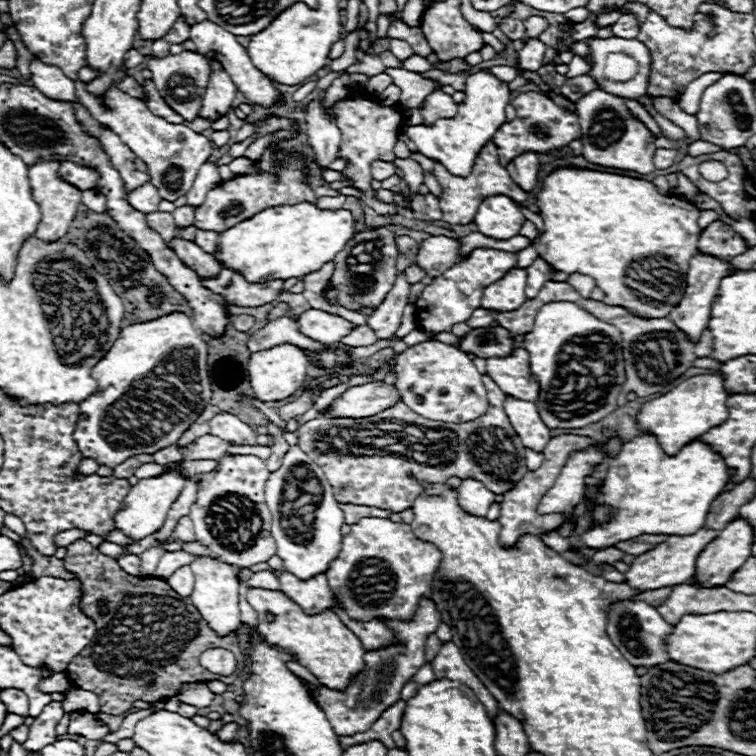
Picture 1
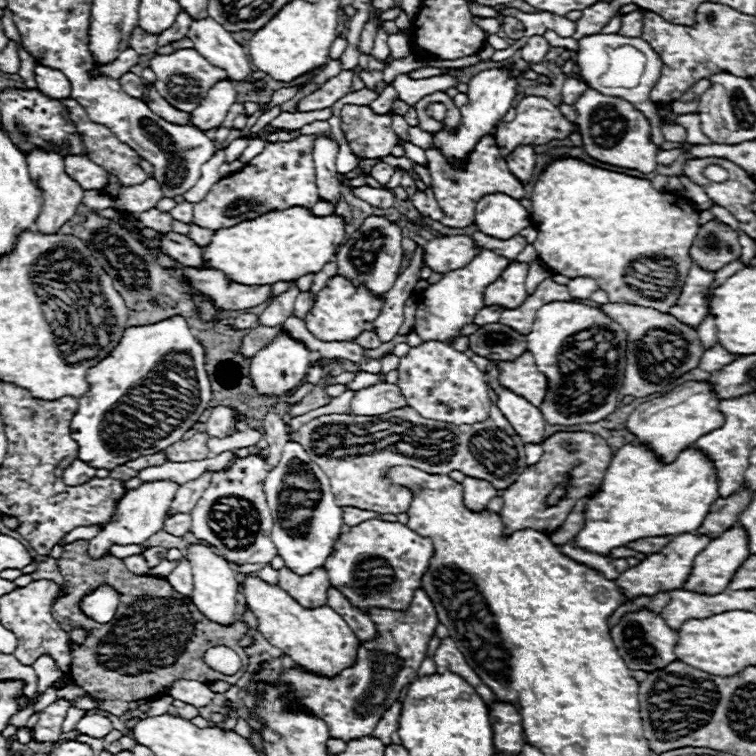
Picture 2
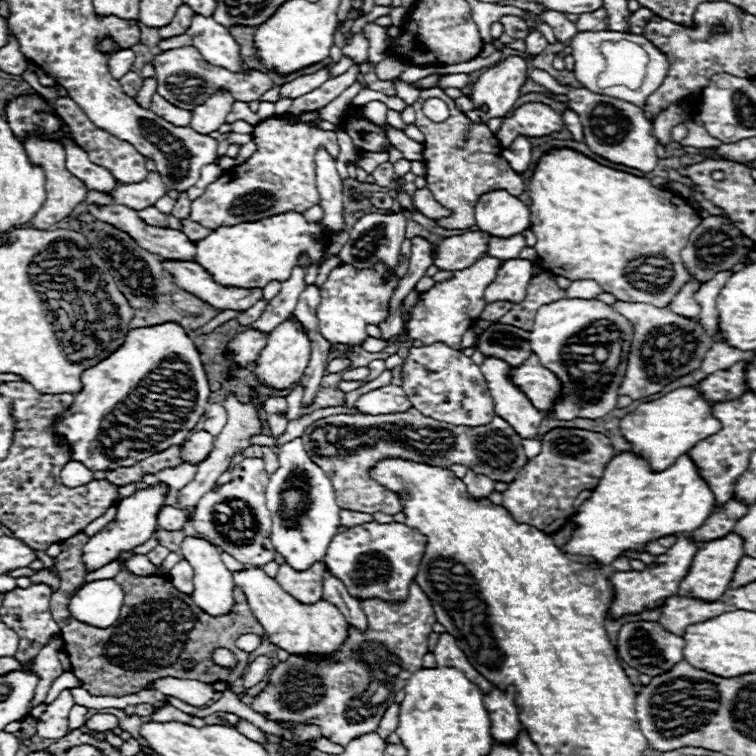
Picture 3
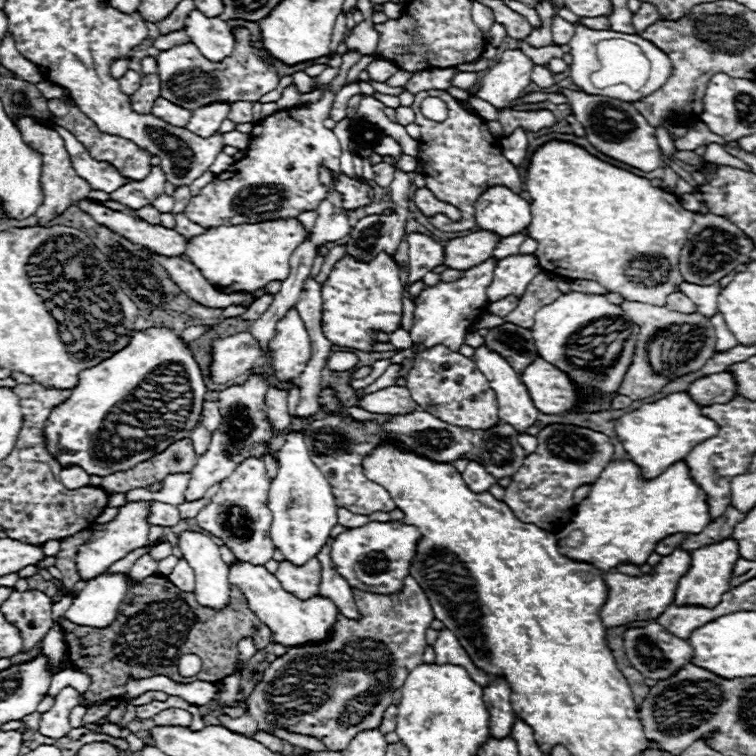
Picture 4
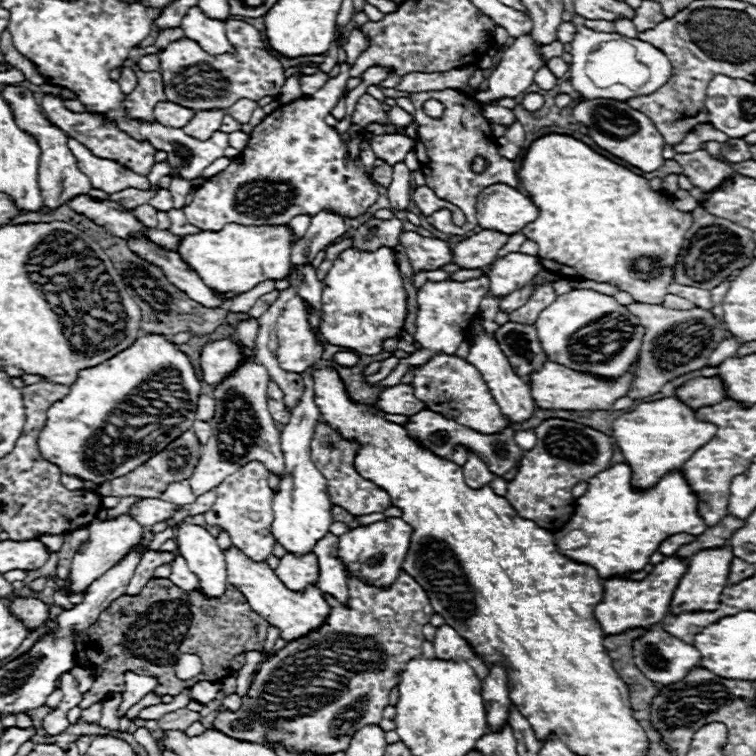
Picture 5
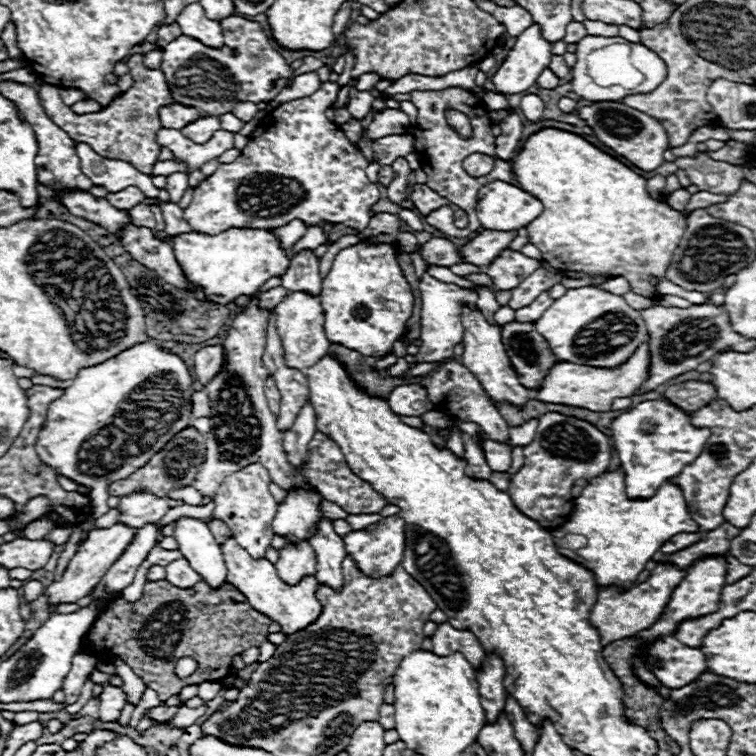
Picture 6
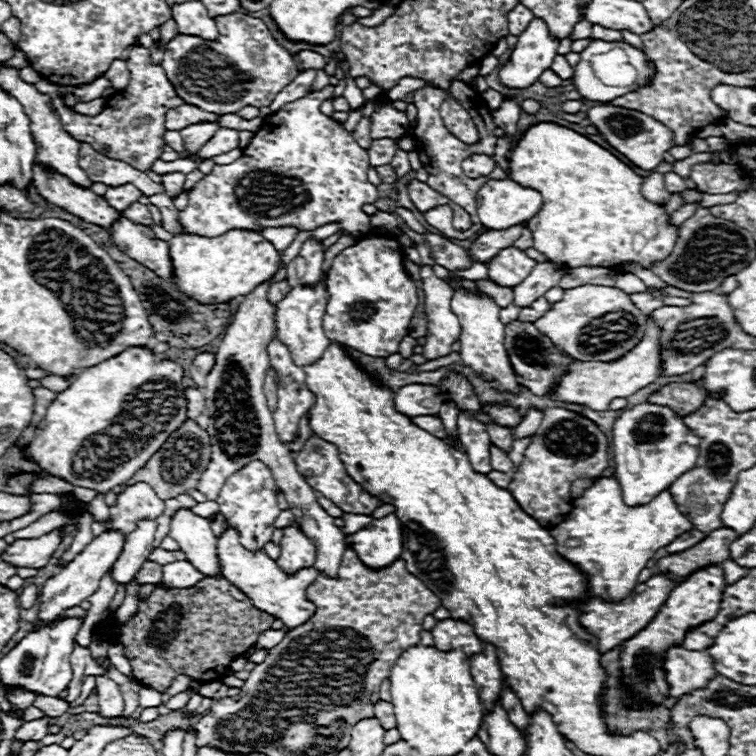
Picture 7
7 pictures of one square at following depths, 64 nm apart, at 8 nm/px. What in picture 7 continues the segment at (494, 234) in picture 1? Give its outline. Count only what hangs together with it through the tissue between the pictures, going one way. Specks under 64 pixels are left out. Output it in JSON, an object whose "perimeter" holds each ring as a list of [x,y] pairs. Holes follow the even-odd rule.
{"perimeter":[[[490,180],[478,192],[478,218],[488,230],[526,224],[542,208],[542,196],[512,180]]]}

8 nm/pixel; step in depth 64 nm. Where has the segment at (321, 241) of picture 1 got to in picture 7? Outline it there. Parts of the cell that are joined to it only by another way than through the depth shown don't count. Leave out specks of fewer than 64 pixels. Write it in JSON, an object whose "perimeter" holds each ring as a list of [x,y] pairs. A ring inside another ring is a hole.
{"perimeter":[[[228,230],[214,238],[176,234],[170,240],[170,258],[174,258],[174,284],[184,294],[206,304],[224,304],[236,296],[250,294],[284,266],[282,254],[254,230]]]}

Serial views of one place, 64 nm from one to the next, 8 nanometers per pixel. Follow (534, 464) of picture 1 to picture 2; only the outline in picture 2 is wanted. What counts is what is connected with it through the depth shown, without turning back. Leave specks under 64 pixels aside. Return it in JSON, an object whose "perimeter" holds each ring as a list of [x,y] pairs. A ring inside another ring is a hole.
{"perimeter":[[[526,444],[526,464],[534,466],[542,458],[542,444]]]}

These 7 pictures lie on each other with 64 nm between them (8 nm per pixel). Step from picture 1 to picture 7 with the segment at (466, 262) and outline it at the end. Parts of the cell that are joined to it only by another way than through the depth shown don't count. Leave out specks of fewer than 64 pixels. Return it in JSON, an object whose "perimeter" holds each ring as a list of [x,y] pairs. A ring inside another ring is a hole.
{"perimeter":[[[422,266],[420,278],[424,290],[424,312],[428,320],[426,344],[422,346],[422,354],[426,360],[436,360],[452,352],[452,344],[458,342],[462,326],[450,308],[450,300],[454,294],[452,286],[440,280],[432,272],[432,266]]]}

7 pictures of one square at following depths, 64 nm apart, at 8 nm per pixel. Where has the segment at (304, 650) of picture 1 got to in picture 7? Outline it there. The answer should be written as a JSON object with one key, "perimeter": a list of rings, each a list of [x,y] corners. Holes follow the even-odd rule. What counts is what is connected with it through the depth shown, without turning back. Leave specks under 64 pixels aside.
{"perimeter":[[[228,528],[218,538],[218,554],[220,554],[224,578],[230,580],[234,586],[238,586],[238,590],[242,590],[258,610],[274,616],[276,620],[282,620],[286,630],[292,630],[294,626],[304,624],[306,618],[314,616],[314,604],[306,598],[306,590],[318,578],[318,570],[306,568],[294,576],[286,576],[278,568],[278,564],[264,554],[264,550],[260,550],[258,554],[246,550],[238,542],[238,532],[232,528]]]}

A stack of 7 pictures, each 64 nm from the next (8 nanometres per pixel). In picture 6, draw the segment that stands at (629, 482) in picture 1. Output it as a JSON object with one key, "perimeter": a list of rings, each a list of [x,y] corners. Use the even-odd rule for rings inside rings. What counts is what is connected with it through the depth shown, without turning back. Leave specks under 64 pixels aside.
{"perimeter":[[[616,468],[614,472],[592,478],[582,494],[574,498],[574,510],[568,522],[562,526],[562,532],[566,534],[574,532],[588,538],[588,546],[580,550],[560,552],[580,566],[588,566],[594,572],[598,586],[632,586],[638,574],[644,570],[646,562],[654,556],[654,552],[658,552],[660,546],[668,542],[674,534],[700,532],[700,526],[692,520],[682,490],[674,482],[674,478],[666,480],[650,498],[628,498],[624,476],[624,470]]]}

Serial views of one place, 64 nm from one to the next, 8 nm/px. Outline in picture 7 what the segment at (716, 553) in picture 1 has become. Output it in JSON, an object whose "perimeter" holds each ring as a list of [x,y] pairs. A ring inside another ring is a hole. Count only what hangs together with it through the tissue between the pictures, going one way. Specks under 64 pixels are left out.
{"perimeter":[[[712,564],[712,566],[692,572],[670,592],[670,598],[658,612],[658,618],[654,618],[654,622],[650,622],[650,626],[646,626],[646,630],[640,630],[634,638],[624,642],[624,650],[622,650],[622,658],[620,658],[622,674],[624,674],[626,686],[632,688],[632,692],[636,696],[650,700],[654,704],[662,704],[664,696],[670,690],[670,686],[666,684],[666,678],[664,678],[662,662],[660,662],[662,654],[672,644],[682,644],[688,628],[700,626],[702,622],[708,622],[710,618],[714,618],[718,614],[724,588],[726,588],[726,582],[724,582],[724,572],[720,566]]]}

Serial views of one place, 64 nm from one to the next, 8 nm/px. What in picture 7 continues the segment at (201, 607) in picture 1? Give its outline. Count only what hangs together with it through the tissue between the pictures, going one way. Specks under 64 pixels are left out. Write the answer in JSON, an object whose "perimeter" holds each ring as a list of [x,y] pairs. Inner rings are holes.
{"perimeter":[[[180,508],[170,520],[168,536],[180,544],[186,560],[190,560],[198,572],[204,576],[222,576],[222,566],[216,552],[216,536],[212,534],[210,522],[206,518]]]}

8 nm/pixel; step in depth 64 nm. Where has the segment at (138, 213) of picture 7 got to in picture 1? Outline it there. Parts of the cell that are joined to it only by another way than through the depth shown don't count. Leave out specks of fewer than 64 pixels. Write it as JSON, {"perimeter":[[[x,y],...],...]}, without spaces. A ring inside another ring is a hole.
{"perimeter":[[[150,212],[146,214],[146,222],[152,230],[158,230],[158,234],[170,242],[172,238],[176,238],[176,224],[170,212]]]}

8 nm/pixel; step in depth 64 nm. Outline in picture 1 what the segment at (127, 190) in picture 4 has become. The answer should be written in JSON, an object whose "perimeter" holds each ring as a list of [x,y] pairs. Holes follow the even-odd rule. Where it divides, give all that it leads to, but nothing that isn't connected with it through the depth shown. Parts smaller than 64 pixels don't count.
{"perimeter":[[[146,182],[146,186],[140,186],[138,190],[128,192],[128,202],[134,206],[134,210],[148,214],[158,210],[160,196],[158,196],[158,190],[150,182]]]}

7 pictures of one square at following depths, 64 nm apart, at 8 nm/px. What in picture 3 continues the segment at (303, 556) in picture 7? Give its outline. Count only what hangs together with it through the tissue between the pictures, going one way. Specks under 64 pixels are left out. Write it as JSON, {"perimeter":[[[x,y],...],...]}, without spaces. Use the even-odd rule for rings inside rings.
{"perimeter":[[[316,562],[310,570],[298,572],[286,564],[280,564],[276,582],[292,594],[302,604],[316,604],[322,600],[322,582],[324,582],[324,564]]]}

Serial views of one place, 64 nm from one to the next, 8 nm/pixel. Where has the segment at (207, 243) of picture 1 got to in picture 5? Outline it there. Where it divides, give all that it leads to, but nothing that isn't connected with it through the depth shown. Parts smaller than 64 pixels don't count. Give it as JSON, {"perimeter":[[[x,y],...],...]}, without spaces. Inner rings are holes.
{"perimeter":[[[170,210],[168,216],[170,216],[170,220],[172,220],[172,226],[168,228],[172,234],[188,236],[188,234],[198,234],[198,232],[200,232],[198,226],[192,226],[192,224],[186,220],[186,216],[184,216],[182,210]]]}

